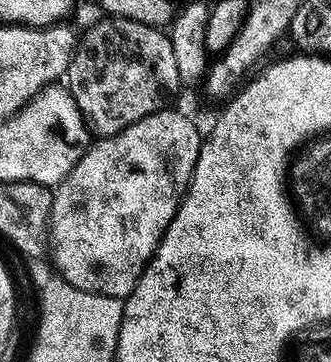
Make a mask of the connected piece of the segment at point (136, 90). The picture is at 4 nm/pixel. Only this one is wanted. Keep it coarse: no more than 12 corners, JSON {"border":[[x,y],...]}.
{"border":[[103,16],[78,39],[70,92],[106,136],[181,90],[160,27]]}

